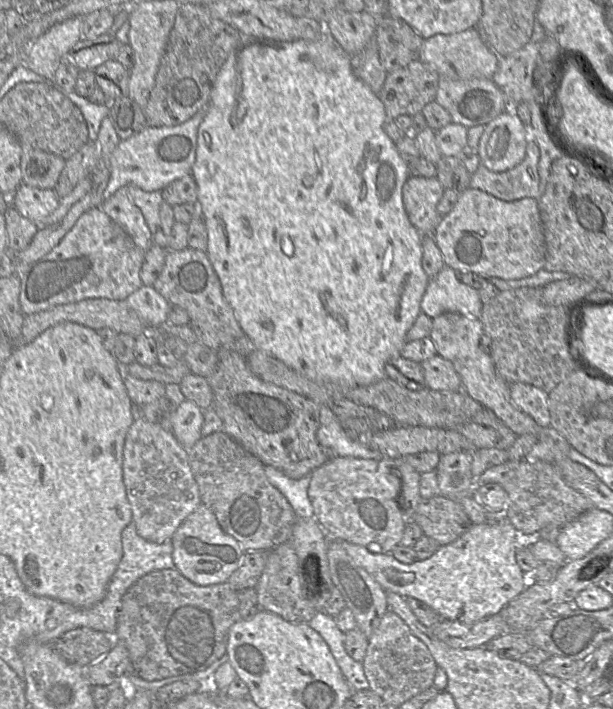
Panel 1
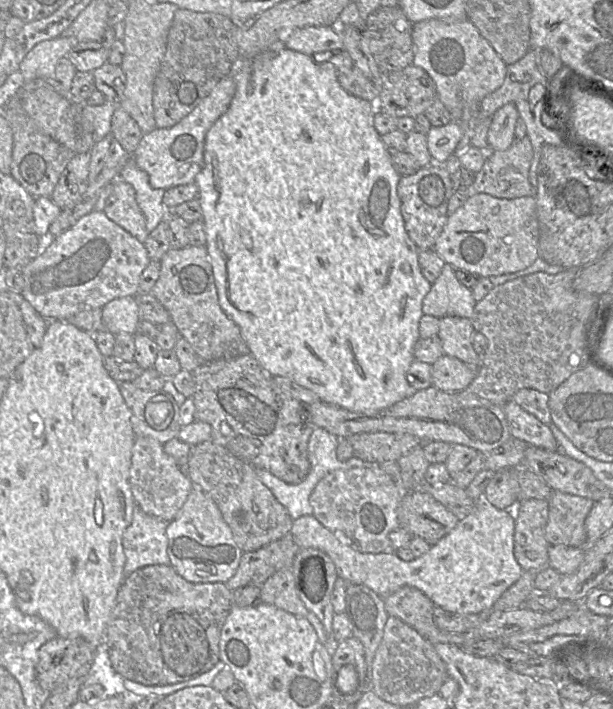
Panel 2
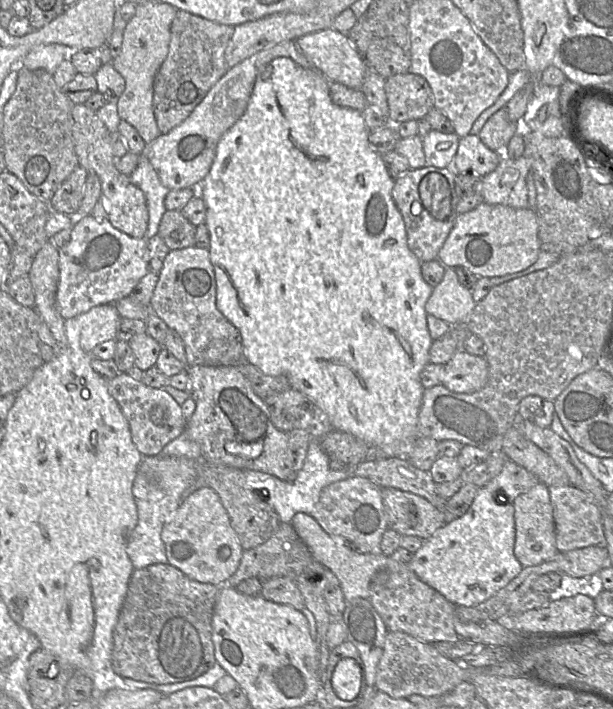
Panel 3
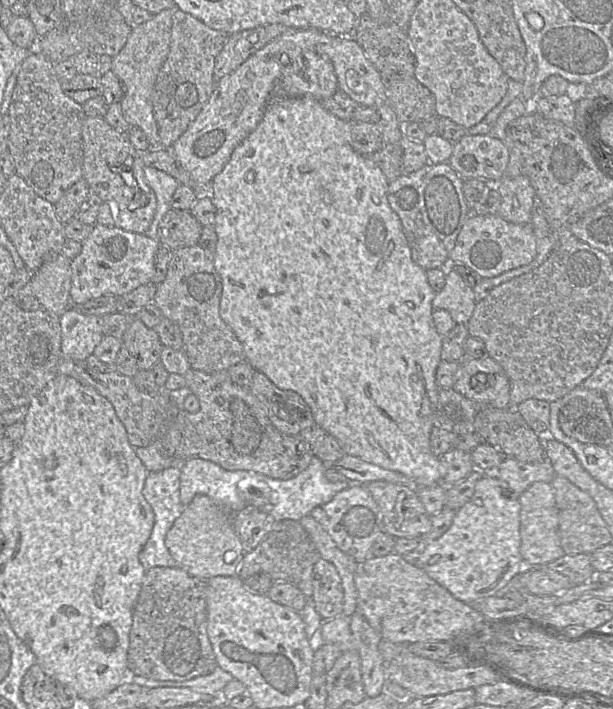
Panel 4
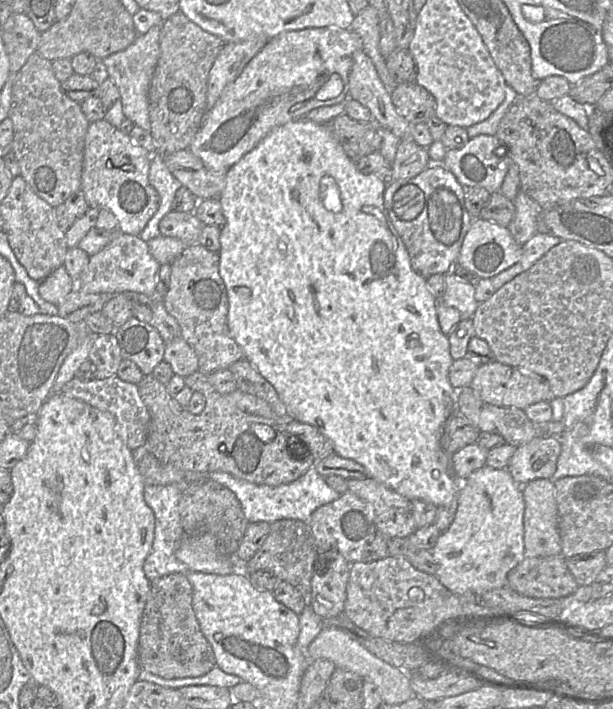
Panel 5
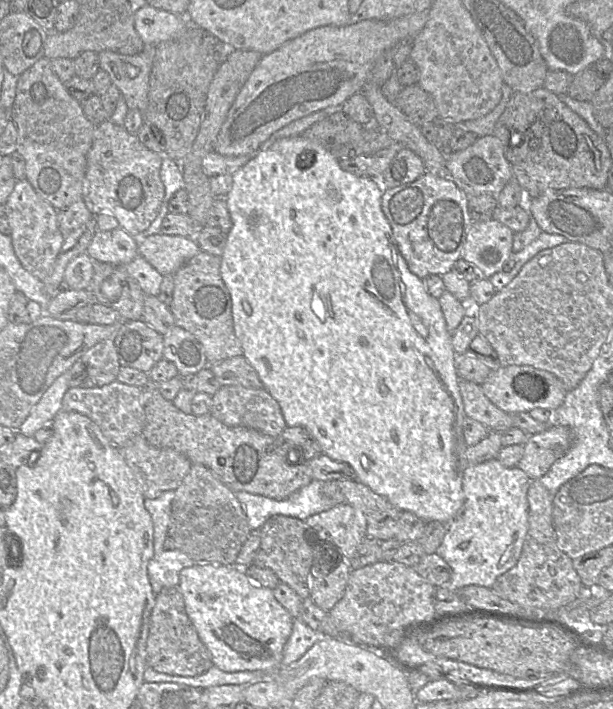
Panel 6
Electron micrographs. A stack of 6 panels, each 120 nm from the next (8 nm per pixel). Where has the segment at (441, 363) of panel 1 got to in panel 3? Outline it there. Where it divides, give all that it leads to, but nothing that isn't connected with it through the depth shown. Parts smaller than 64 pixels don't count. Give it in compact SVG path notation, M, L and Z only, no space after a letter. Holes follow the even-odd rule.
M459 349L444 364L441 385L457 393L473 393L482 389L488 380L488 364L483 356Z

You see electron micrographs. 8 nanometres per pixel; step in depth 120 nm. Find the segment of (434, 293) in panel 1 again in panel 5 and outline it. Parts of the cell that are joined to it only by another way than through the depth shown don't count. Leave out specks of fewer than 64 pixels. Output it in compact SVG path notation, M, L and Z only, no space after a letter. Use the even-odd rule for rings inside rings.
M455 274L445 275L444 280L445 292L439 301L457 309L461 320L471 319L478 305L474 297L475 286Z

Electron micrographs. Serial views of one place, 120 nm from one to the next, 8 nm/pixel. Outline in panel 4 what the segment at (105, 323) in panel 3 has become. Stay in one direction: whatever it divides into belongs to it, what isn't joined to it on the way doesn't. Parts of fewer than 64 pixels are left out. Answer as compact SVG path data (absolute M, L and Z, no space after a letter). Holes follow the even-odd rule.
M70 306L59 318L62 359L85 361L104 337L99 317L82 314L76 306Z

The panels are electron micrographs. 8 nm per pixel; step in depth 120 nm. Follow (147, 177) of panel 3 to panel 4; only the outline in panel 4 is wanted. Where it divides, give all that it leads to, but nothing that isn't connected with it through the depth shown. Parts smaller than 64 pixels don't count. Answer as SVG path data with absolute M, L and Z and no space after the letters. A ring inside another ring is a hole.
M145 166L144 176L157 200L152 223L145 235L153 240L158 240L159 223L166 212L171 209L172 196L180 183L174 177L155 167Z

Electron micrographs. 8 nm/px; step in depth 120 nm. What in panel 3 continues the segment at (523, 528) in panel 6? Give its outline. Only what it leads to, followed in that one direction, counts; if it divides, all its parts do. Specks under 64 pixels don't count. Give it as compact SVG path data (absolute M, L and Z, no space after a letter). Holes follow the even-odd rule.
M483 486L464 515L445 523L423 541L408 567L418 578L455 606L479 605L504 588L522 571L514 555L515 520L513 504L501 505Z

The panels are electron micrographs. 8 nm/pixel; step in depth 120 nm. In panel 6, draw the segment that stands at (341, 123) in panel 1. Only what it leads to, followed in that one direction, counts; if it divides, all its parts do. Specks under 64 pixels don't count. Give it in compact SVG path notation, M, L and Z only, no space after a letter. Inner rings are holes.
M302 135L282 138L272 144L266 144L256 152L248 163L234 174L232 188L224 198L232 220L232 228L227 233L225 248L221 256L220 274L231 296L234 332L241 343L243 357L258 373L259 378L264 384L264 388L278 402L286 425L288 427L301 426L306 428L317 440L322 454L327 455L332 460L347 463L354 470L356 480L368 486L376 494L387 499L397 509L412 512L426 523L439 521L448 524L462 510L464 504L462 480L464 471L469 466L465 456L468 446L465 443L463 435L463 422L467 416L464 412L456 371L456 363L459 356L453 350L451 333L446 328L445 318L438 299L431 296L426 290L424 281L409 270L405 259L396 247L391 226L381 208L383 188L379 179L369 176L355 176L342 170L338 159L328 149Z

